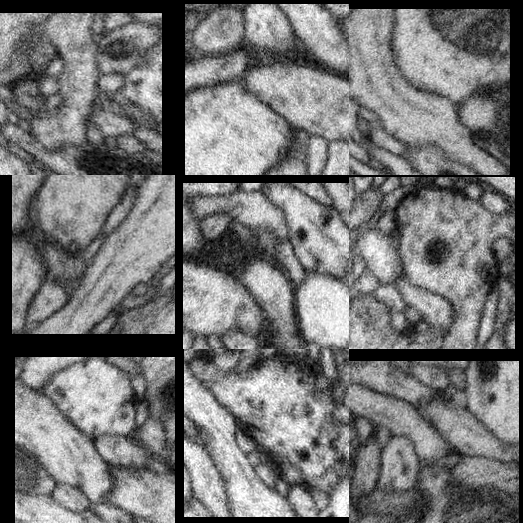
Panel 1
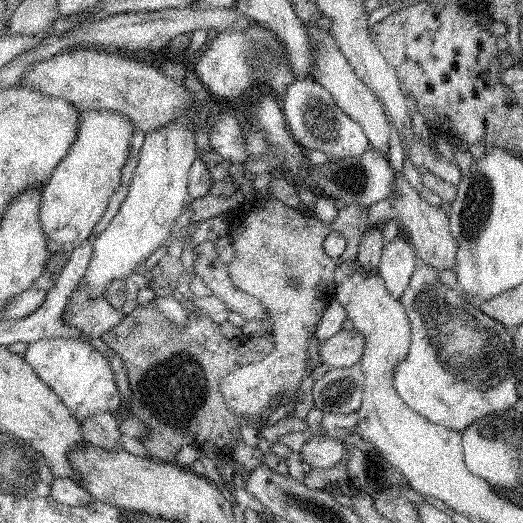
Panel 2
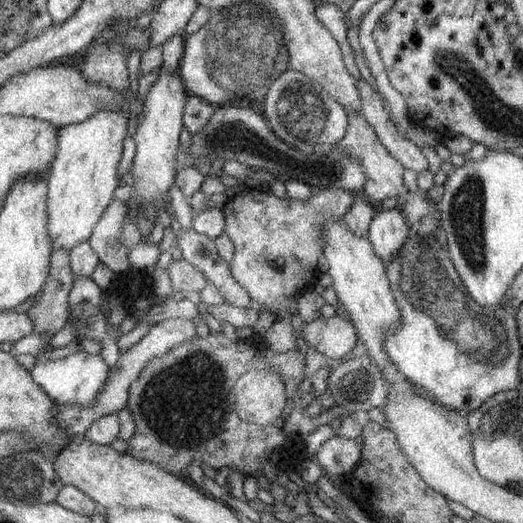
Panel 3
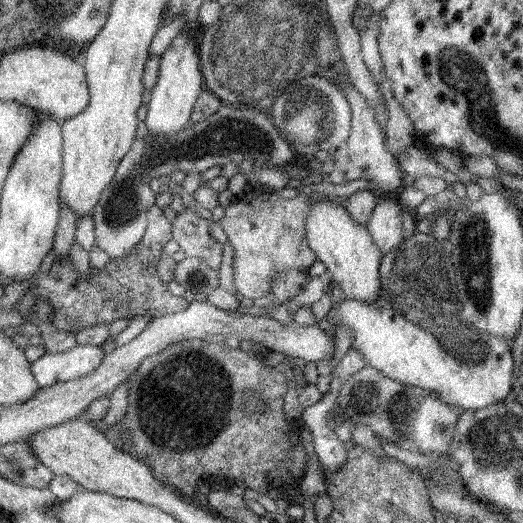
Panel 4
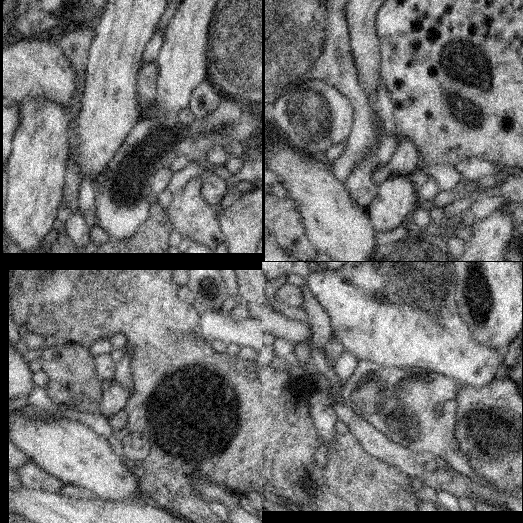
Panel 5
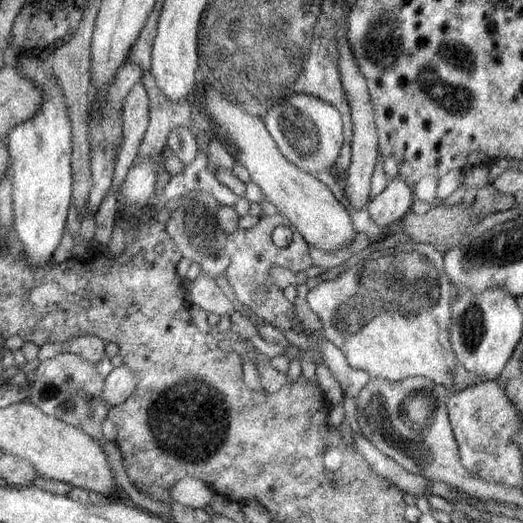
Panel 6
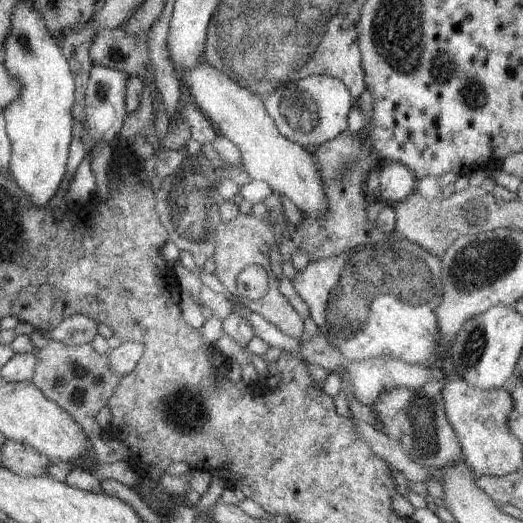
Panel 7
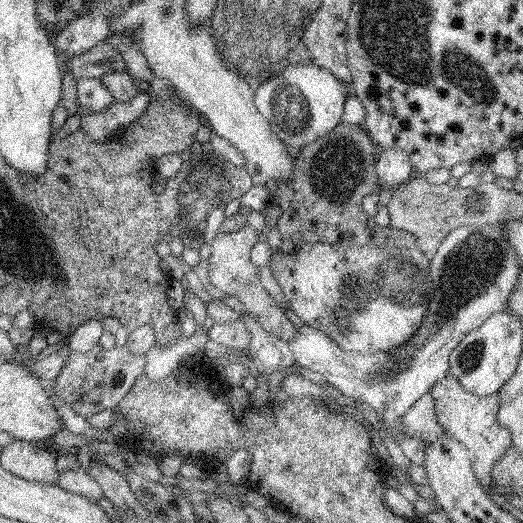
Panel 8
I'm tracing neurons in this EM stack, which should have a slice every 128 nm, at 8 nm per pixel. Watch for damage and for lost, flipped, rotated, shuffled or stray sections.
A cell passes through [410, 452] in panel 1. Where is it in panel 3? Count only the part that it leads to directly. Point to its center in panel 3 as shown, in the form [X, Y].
[388, 230]

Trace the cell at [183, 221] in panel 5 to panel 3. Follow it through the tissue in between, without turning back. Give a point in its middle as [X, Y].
[199, 251]

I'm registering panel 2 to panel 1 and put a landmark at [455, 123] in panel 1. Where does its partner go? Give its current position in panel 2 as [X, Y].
[468, 464]

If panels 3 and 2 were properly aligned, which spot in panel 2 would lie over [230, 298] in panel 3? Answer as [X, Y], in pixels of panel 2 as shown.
[225, 302]

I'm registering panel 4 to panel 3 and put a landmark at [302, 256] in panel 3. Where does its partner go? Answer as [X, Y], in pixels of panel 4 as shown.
[305, 259]

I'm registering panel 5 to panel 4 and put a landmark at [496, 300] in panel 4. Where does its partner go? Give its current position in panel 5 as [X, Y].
[495, 288]

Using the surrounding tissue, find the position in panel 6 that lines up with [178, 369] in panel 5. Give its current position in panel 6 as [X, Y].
[176, 374]

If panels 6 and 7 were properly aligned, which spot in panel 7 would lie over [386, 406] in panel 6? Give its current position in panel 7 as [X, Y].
[384, 401]

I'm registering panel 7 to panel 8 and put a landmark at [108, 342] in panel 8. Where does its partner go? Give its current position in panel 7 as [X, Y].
[99, 341]

